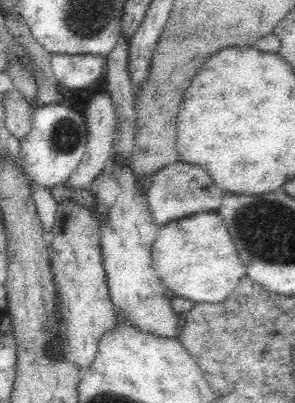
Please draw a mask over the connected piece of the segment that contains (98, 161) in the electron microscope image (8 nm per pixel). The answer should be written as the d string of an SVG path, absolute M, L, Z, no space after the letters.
M102 89L102 92L96 92L90 100L86 102L86 108L82 114L87 126L87 145L80 164L72 172L70 178L66 180L65 186L89 190L91 184L95 182L96 177L103 171L104 165L113 154L115 139L115 108L112 102L112 95Z

